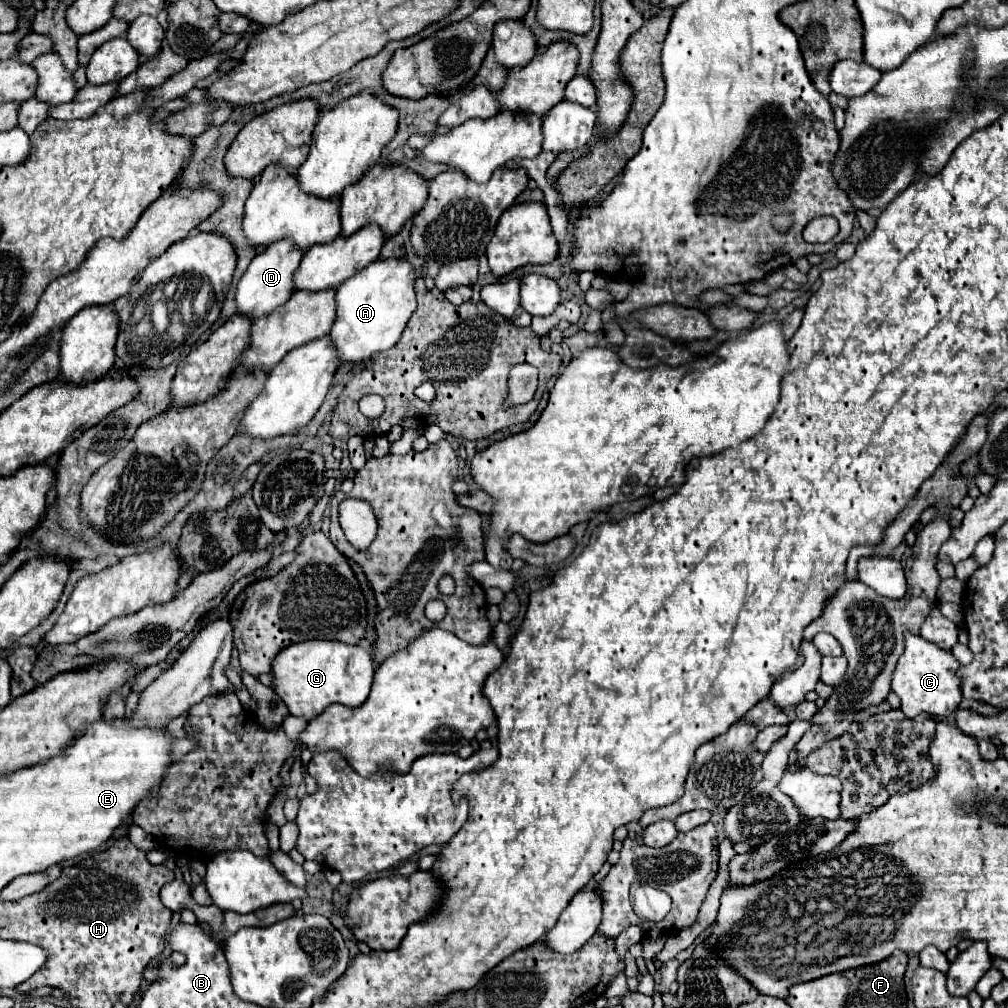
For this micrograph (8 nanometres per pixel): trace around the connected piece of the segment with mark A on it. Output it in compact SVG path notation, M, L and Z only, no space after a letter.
M376 259L336 289L336 321L332 325L332 341L342 363L358 363L370 359L376 351L394 347L416 311L416 269L406 259Z

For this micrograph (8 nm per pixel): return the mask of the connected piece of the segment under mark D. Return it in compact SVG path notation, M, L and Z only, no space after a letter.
M280 239L278 243L272 243L270 247L266 247L264 251L260 251L252 263L248 265L246 273L242 275L238 289L236 289L236 305L238 311L236 313L244 313L250 315L254 319L268 315L272 309L284 305L294 289L294 271L298 269L300 261L304 257L304 251L298 249L294 243L290 243L290 239Z

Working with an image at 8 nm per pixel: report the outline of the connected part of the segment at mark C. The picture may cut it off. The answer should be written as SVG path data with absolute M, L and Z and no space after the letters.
M906 633L906 649L892 677L892 691L902 699L902 713L906 717L916 717L920 713L930 717L948 717L954 713L962 701L960 677L956 675L958 669L960 663L954 659L952 651L942 651L924 637Z

